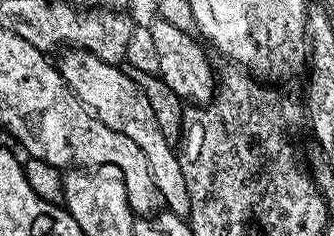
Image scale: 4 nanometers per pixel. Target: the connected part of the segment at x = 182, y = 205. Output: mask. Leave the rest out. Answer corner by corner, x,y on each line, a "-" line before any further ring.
84,47
69,48
66,53
68,54
58,61
64,82
74,91
78,100
96,114
99,121
106,123
106,127
126,135
126,139
134,139
134,143
146,151
146,163
150,163
157,194
169,210
179,217
187,218
188,192
182,179
179,156
174,146
166,143
162,131
158,131
158,119
154,119
154,111
150,108
146,95
142,95
140,88
128,78
127,72
119,64
101,61

